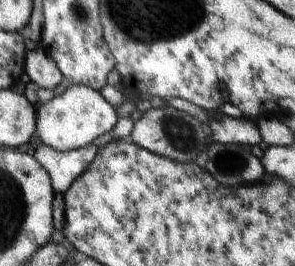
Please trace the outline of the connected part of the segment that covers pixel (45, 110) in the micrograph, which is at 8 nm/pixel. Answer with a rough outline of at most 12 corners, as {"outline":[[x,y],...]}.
{"outline":[[66,84],[37,105],[36,134],[63,153],[118,122],[96,89]]}

